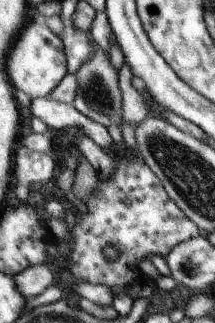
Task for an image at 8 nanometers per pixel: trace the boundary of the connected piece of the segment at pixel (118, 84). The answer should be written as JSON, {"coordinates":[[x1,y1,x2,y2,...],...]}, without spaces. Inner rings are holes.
{"coordinates":[[97,43,95,56,84,64,76,74,79,79,79,92,75,107,84,115,103,124,104,126,117,125,119,128,125,122,125,103,123,85,126,83,121,78,120,70,115,66,112,56]]}

